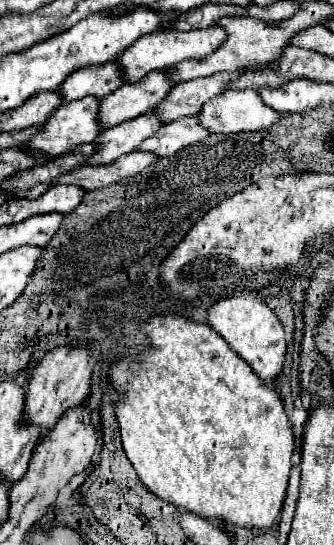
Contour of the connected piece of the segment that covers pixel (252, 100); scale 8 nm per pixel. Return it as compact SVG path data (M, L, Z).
M228 89L224 93L216 95L214 99L206 101L202 111L196 115L196 119L210 133L238 133L238 131L270 129L280 119L280 113L276 113L272 107L264 105L264 101L260 101L260 95L254 89L244 89L244 91Z

